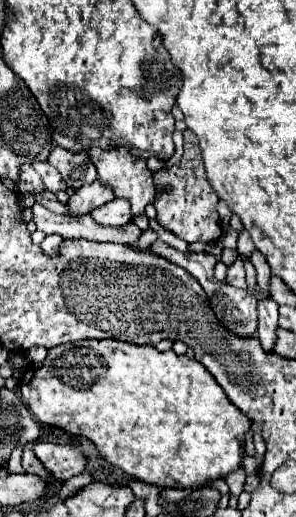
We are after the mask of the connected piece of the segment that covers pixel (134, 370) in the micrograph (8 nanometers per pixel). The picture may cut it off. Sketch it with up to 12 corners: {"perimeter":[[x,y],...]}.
{"perimeter":[[59,344],[19,390],[161,488],[243,458],[249,418],[197,360]]}

